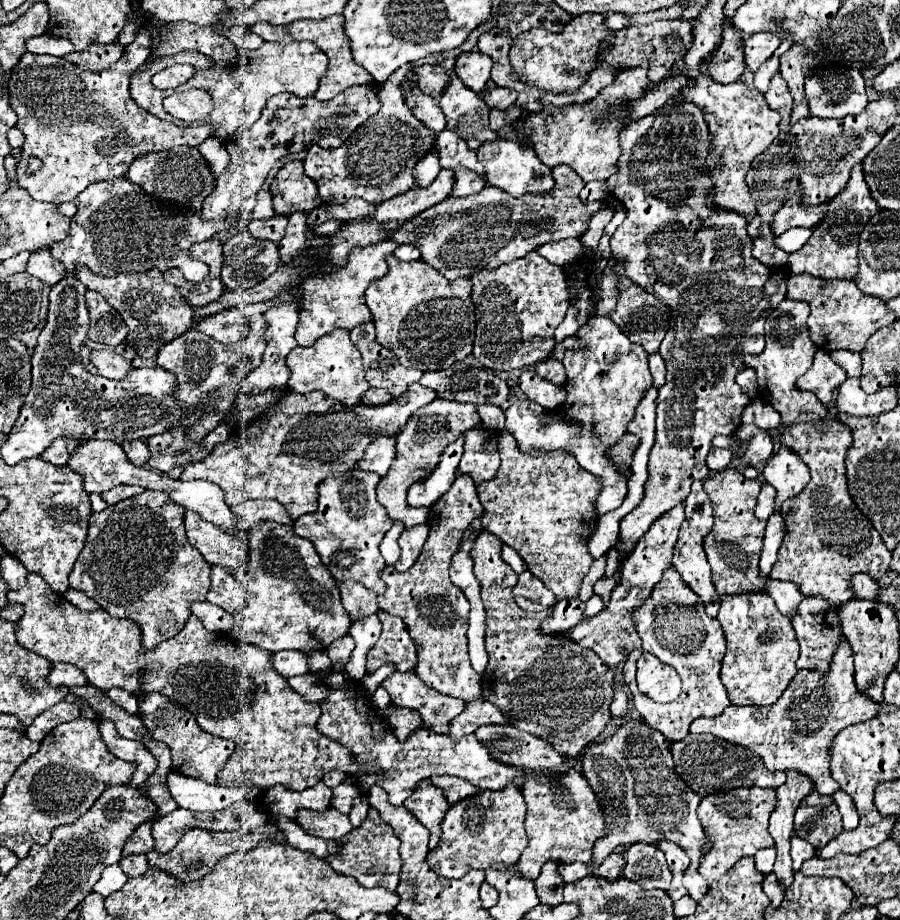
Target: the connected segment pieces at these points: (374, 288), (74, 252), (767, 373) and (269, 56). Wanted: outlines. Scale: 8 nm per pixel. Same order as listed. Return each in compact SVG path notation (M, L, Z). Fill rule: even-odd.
M394 255L388 257L388 273L384 279L374 281L366 289L366 303L374 315L376 325L376 341L384 347L388 347L404 367L420 369L420 371L440 371L444 367L450 367L452 363L464 359L472 351L474 343L474 303L470 299L472 283L470 279L454 279L448 281L444 275L440 275L434 267L430 267L424 261L410 261L404 263L396 259Z
M124 177L88 185L76 199L78 211L72 217L70 233L64 241L50 247L52 257L58 259L68 273L74 267L88 267L96 275L116 277L128 271L180 269L186 281L200 283L208 277L208 265L192 259L190 249L194 243L214 239L214 235L236 225L238 215L228 215L220 221L200 219L200 211L174 207L144 193L138 185Z
M784 299L776 311L772 313L772 319L766 319L766 347L760 355L746 355L744 363L756 369L758 375L758 387L760 391L768 393L768 399L772 407L782 415L782 423L790 425L800 415L800 389L796 387L796 381L810 369L816 345L808 337L806 319L810 315L810 307L800 301Z
M266 41L256 51L238 51L238 55L230 63L216 63L195 50L182 51L172 57L162 57L158 61L154 61L152 67L132 75L130 95L140 107L144 107L146 111L150 111L152 115L156 115L164 121L174 121L174 117L162 109L162 99L166 95L172 95L174 91L154 89L150 83L150 77L154 73L162 71L164 67L176 65L176 63L188 63L188 65L196 67L196 75L179 86L177 90L179 92L191 88L207 90L214 99L214 111L212 111L212 115L208 115L204 119L204 123L214 127L214 137L228 139L228 135L234 135L236 131L240 131L244 127L252 127L252 123L260 117L260 111L266 105L268 97L282 93L282 91L290 91L300 97L312 97L316 93L316 87L320 85L320 75L324 75L326 67L328 67L328 57L324 55L324 51L320 51L314 43L308 43L308 41L288 43L288 45Z

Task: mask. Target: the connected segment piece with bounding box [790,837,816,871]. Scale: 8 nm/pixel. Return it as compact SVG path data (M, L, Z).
M792 837L790 855L792 855L792 861L794 861L794 869L798 871L800 865L802 865L802 861L806 861L806 859L810 859L810 857L816 855L816 849L808 841L804 841L800 837Z

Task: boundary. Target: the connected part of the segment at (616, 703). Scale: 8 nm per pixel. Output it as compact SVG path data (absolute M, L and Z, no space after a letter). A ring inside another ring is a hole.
M616 687L614 689L614 701L612 701L612 715L620 717L624 715L628 709L628 695L626 695L626 687Z

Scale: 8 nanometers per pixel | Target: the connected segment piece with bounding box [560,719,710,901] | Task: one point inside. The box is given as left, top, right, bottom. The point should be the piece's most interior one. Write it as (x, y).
(632, 773)

